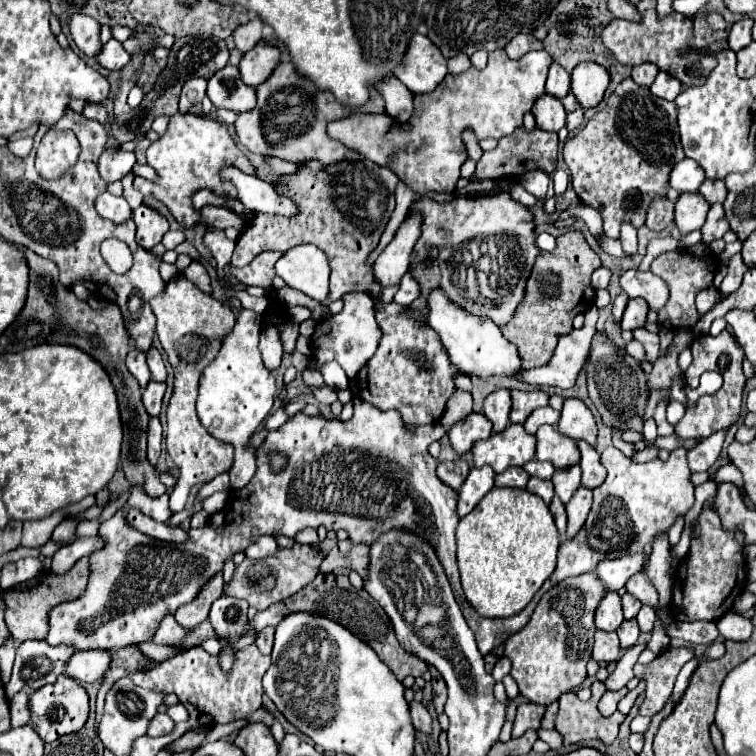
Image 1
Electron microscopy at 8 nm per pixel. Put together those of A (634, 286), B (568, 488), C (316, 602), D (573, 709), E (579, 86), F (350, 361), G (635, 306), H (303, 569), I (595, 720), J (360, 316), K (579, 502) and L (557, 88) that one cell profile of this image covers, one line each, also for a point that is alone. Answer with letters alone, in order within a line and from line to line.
A
B
C
D I
E
F J
G
H
K
L

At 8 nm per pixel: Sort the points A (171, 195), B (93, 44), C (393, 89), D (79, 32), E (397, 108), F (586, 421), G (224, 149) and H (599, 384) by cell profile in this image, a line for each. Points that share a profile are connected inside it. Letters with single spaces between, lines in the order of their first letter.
A G
B D
C E
F
H

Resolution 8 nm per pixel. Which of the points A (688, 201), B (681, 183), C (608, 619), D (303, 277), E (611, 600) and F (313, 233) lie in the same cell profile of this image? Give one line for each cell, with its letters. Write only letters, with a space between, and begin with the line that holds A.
A
B
C E
D
F

